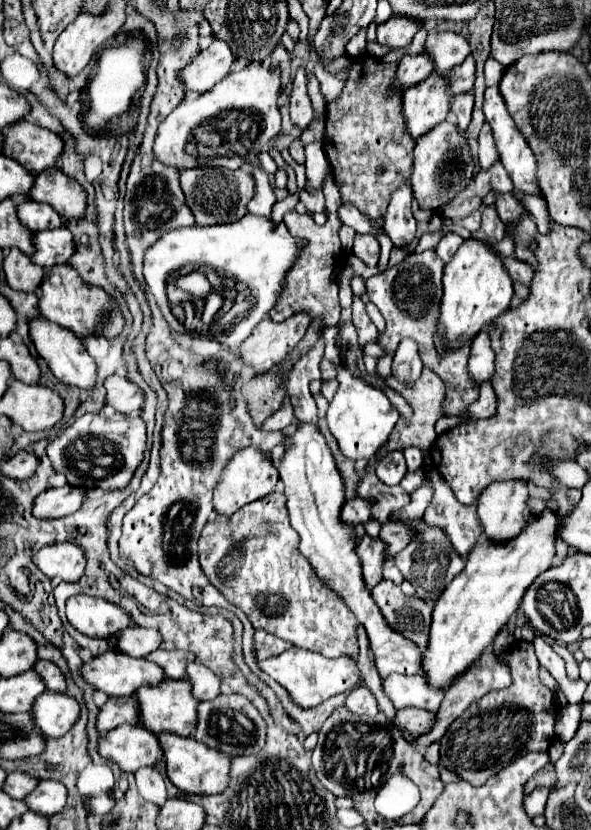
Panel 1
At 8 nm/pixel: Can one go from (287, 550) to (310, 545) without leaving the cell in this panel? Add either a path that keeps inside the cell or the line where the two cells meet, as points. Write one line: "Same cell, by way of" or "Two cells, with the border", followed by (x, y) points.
Two cells, with the border (287, 506), (291, 526), (296, 530), (300, 538), (298, 553), (310, 562), (314, 573), (318, 575), (320, 581), (336, 594)

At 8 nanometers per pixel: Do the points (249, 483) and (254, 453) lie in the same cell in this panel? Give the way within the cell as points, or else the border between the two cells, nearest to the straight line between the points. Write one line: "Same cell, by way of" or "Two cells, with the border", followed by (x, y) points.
Same cell, by way of (255, 468)

